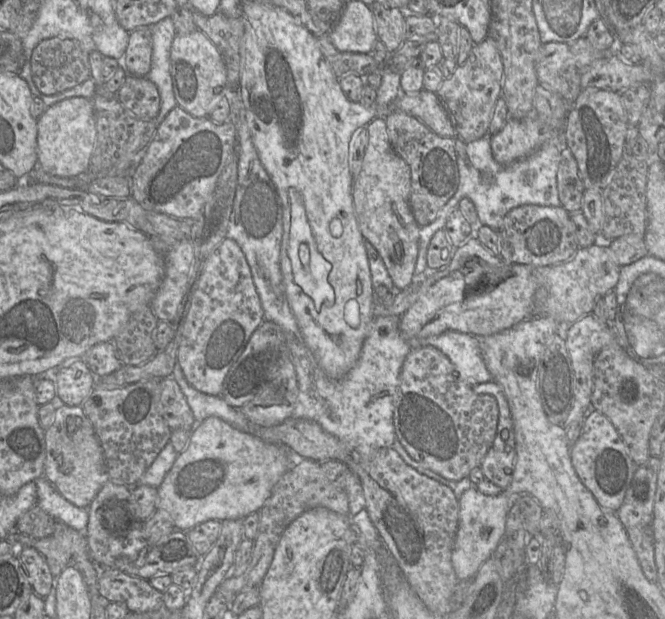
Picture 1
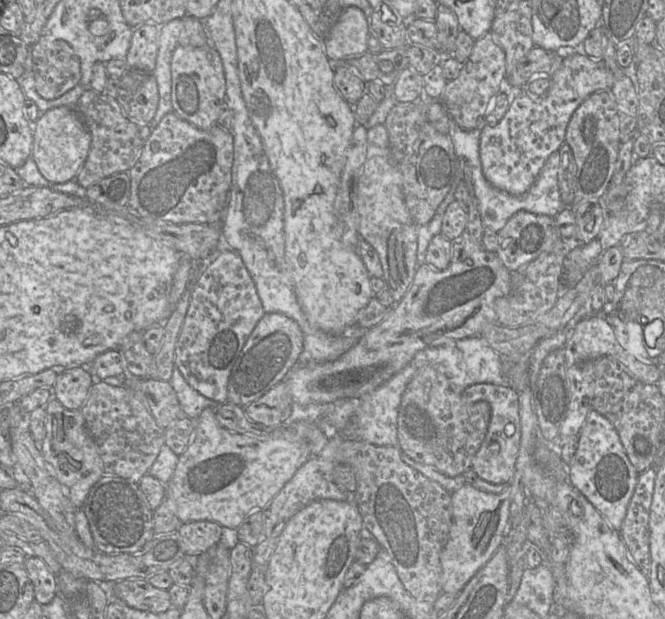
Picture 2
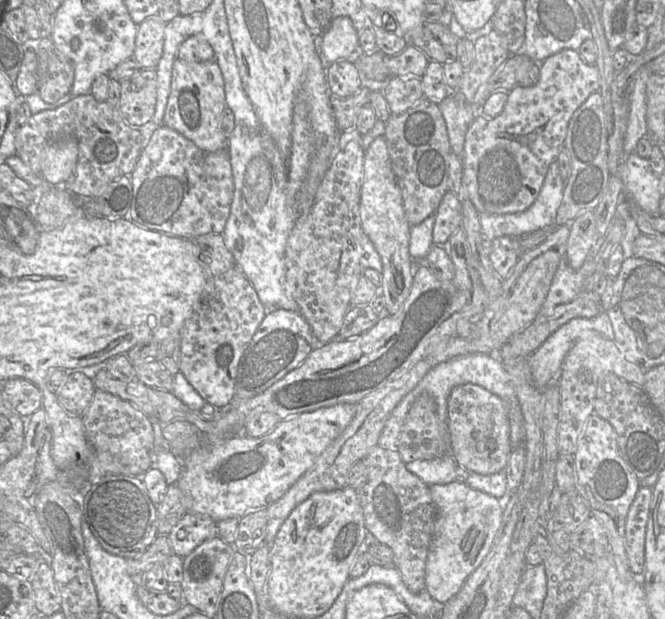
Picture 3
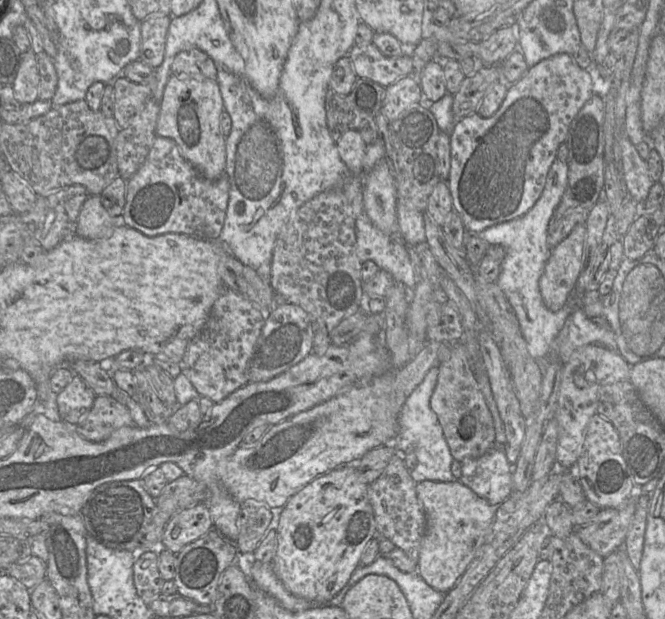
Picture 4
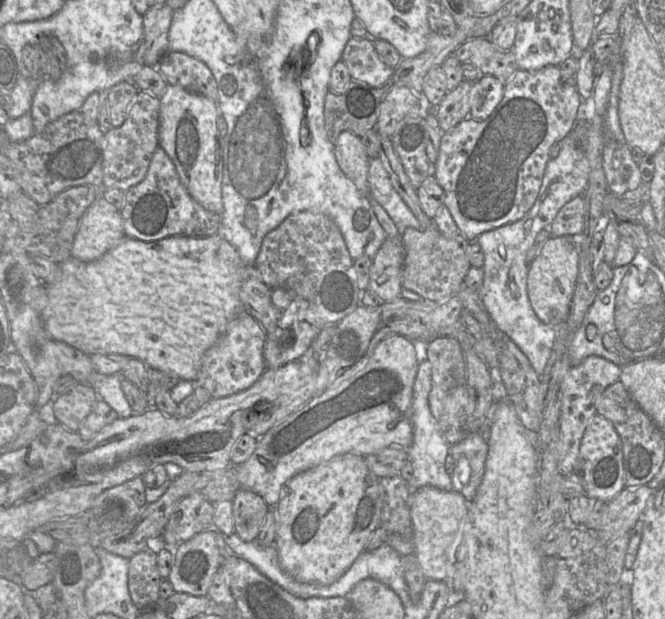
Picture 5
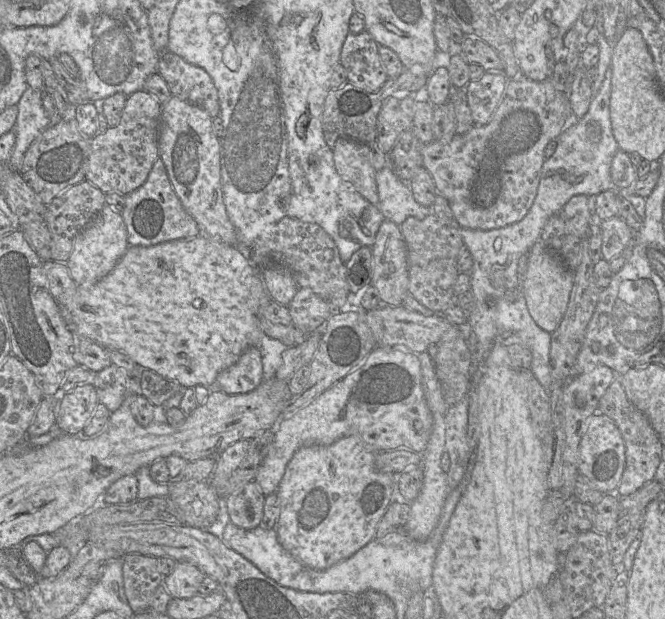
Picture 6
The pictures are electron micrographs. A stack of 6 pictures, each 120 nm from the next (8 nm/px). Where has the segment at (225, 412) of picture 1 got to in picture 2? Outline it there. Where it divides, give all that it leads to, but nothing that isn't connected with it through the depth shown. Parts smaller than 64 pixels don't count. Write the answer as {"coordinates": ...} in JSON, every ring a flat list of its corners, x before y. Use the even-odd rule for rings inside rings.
{"coordinates":[[176,366,173,369,173,374,169,382,175,390,183,411,183,416,191,420,197,420,205,408,213,407,216,409,221,405,192,388]]}

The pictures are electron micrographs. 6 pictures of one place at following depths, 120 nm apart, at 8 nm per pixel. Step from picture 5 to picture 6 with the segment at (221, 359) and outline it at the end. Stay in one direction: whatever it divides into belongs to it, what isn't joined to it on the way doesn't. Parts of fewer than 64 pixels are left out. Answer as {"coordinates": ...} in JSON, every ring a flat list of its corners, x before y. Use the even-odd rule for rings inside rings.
{"coordinates":[[252,346,233,365,218,374,214,387,227,394,242,394,254,390,262,381,261,351,259,347]]}

